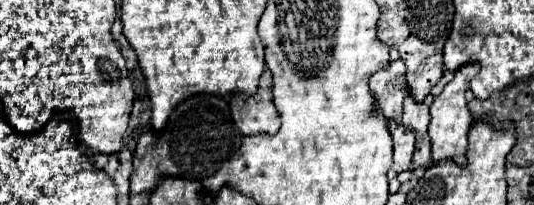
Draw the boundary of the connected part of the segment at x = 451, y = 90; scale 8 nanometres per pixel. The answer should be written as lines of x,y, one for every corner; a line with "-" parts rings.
468,64
464,68
460,68
454,76
454,80
450,84
446,84
446,88
442,90
442,94
438,98
434,98
434,104
430,106
430,116
432,122
428,126
428,136
430,136
430,144
432,144
432,158
438,164
440,160
452,160
462,164
462,160
466,158
466,146
468,146
468,130
472,126
472,118
466,106
466,90
470,88
470,80
478,74
480,66
478,64

